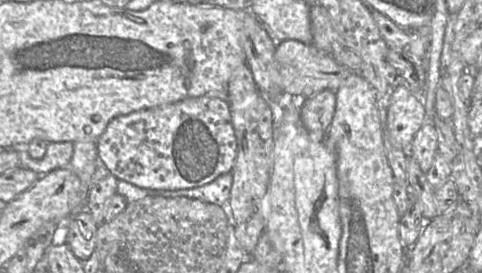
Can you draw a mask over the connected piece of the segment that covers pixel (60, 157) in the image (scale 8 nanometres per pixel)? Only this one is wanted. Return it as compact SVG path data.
M50 142L41 159L33 159L25 148L18 148L20 167L45 175L55 169L69 167L73 156L72 142Z

